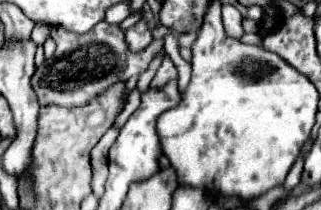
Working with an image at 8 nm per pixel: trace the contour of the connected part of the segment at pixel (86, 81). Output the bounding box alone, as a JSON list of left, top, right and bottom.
[32,21,164,107]

